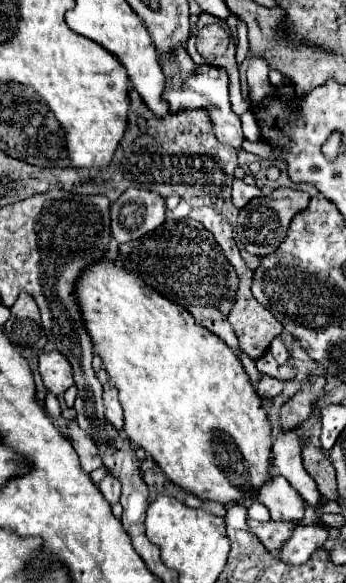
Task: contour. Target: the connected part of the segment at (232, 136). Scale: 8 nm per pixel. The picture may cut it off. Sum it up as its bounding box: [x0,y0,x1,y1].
[159,47,243,151]

